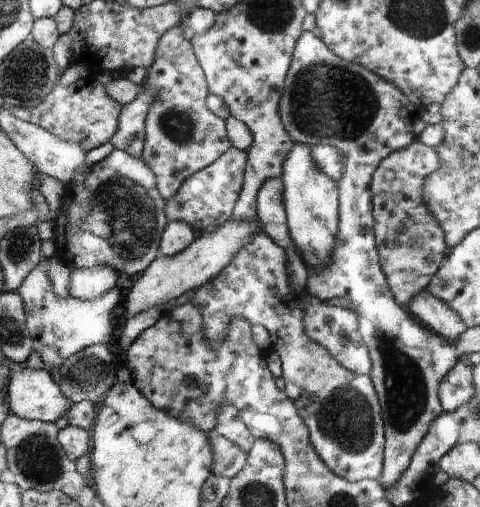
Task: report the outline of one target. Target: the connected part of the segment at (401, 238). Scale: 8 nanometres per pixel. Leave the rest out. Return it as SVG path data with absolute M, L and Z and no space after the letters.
M415 140L411 146L395 152L395 156L387 156L383 160L383 168L375 172L375 184L370 184L370 192L375 192L375 232L379 232L379 244L383 244L383 264L387 264L387 276L391 276L391 288L395 288L395 296L399 296L399 305L409 304L415 296L424 292L435 272L446 260L450 247L445 242L445 230L437 223L433 214L423 203L423 180L441 168L441 160L434 148Z

